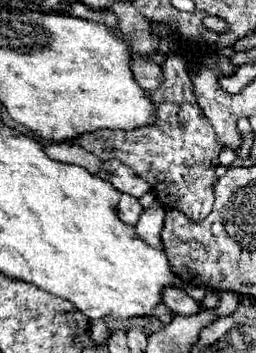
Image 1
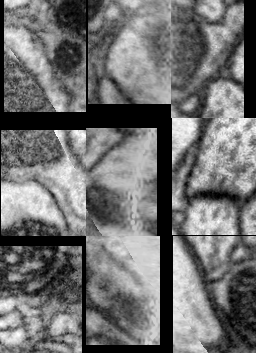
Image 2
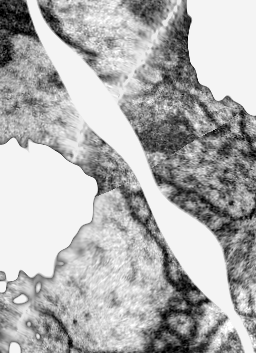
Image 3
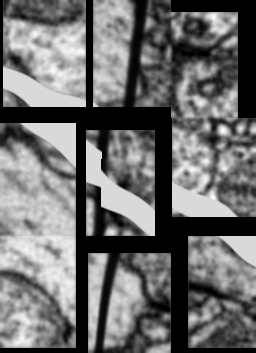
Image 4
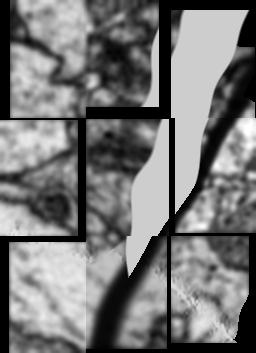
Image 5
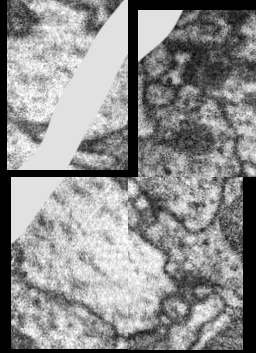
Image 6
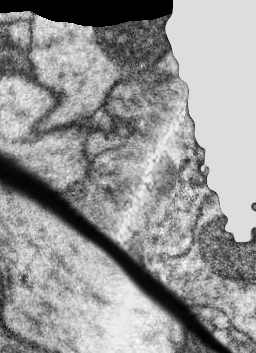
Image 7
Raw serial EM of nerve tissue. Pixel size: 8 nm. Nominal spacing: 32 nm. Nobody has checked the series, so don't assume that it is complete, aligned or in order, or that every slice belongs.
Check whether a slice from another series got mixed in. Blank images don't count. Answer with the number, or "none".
2

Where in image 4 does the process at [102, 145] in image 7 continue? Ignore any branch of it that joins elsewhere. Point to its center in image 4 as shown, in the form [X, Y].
[148, 56]

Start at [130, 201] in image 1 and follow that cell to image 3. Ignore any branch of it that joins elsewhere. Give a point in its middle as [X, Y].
[142, 211]

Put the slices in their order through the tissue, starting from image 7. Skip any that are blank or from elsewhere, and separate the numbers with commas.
7, 3, 5, 6, 4, 1

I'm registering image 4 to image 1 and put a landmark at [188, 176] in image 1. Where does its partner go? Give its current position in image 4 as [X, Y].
[177, 151]

